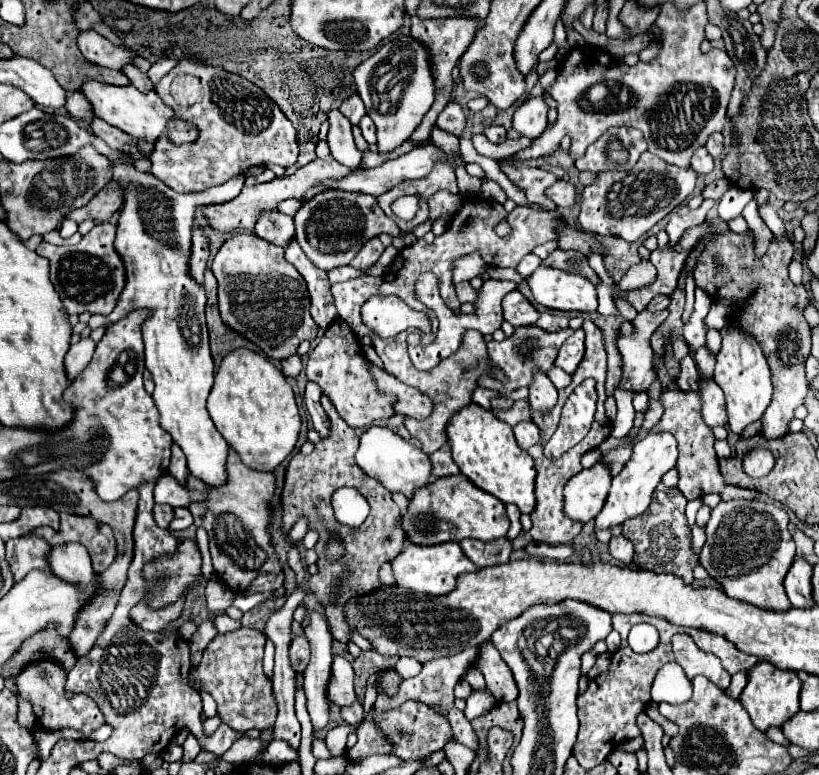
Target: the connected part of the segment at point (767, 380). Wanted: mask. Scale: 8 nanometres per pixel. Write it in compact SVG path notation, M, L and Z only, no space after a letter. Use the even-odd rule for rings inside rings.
M727 322L721 328L723 344L717 354L715 364L715 382L725 392L727 400L727 416L729 428L735 434L741 434L747 424L759 420L771 402L771 370L765 362L761 346L757 346L757 338L749 338L749 334L741 334L733 322Z

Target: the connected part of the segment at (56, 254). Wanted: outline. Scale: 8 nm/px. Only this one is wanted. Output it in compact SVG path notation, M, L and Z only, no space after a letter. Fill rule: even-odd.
M109 222L95 224L95 228L83 236L75 246L55 246L41 242L37 254L45 256L51 266L51 282L67 310L67 314L101 314L107 316L117 304L117 298L125 286L125 268L119 254L113 248L115 226Z

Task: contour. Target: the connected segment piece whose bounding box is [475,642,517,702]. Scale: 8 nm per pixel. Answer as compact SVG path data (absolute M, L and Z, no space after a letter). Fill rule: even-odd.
M489 642L481 644L479 648L481 648L481 654L477 658L475 668L483 672L485 682L487 682L487 690L497 698L497 702L515 700L517 686L515 686L515 680L513 680L509 666L503 662L499 652Z

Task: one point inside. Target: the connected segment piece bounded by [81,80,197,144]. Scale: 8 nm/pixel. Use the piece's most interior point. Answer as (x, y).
(141, 114)

